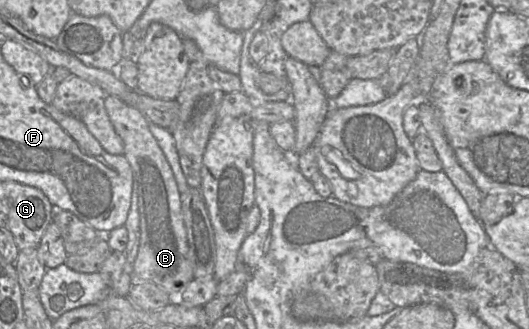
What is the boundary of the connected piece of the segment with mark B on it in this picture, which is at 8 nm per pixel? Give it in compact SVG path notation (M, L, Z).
M109 94L105 97L104 106L116 133L123 141L123 154L138 182L140 244L133 263L132 285L134 282L153 282L172 296L173 303L181 303L179 294L194 279L194 270L189 260L180 192L173 171L150 132L148 118L141 111Z

